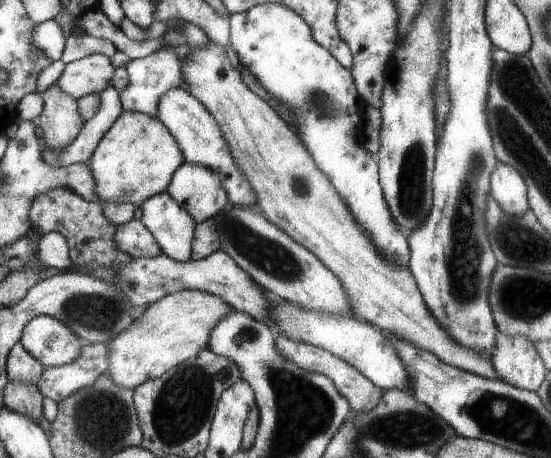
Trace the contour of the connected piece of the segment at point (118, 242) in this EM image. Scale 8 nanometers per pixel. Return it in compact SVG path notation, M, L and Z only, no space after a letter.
M136 218L117 226L117 231L114 233L114 245L122 253L133 258L156 257L162 253L152 231Z

